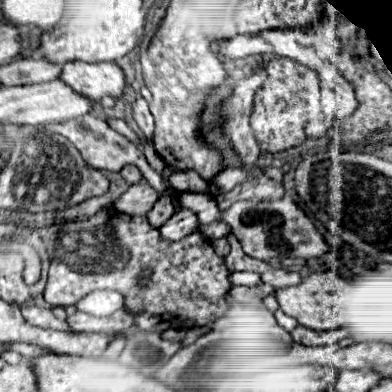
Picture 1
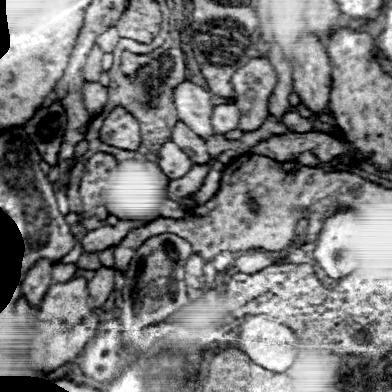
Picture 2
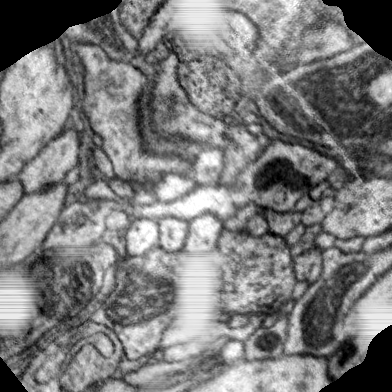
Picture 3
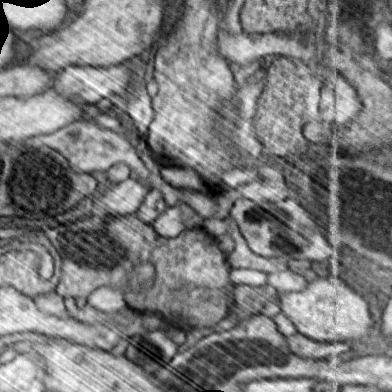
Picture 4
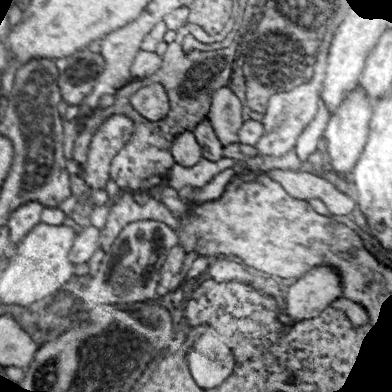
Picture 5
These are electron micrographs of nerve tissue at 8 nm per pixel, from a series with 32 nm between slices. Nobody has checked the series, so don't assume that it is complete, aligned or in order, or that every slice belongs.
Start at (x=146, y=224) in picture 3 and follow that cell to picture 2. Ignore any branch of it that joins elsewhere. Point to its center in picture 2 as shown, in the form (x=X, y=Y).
(x=191, y=104)

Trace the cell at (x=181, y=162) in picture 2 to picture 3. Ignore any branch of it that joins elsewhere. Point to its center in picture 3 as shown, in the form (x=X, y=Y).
(x=204, y=232)

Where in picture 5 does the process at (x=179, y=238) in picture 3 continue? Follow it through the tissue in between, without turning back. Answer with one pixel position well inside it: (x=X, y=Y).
(x=206, y=139)

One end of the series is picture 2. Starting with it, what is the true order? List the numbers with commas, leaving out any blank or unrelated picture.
2, 5, 4, 1, 3

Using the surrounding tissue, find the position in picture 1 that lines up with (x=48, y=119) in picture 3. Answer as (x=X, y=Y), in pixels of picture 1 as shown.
(x=111, y=41)

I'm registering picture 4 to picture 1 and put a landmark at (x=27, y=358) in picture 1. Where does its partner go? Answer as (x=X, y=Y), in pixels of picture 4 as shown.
(x=41, y=347)

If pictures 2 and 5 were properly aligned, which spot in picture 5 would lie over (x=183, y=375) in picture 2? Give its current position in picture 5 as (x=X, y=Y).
(x=123, y=367)

